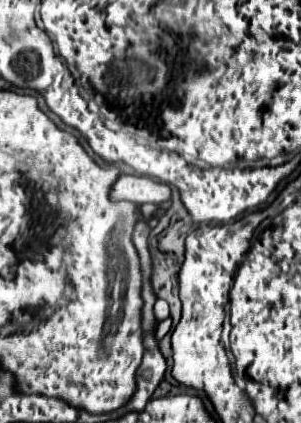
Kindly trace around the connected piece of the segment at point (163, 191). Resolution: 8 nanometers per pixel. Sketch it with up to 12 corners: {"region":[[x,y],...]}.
{"region":[[121,175],[111,201],[165,203],[169,185],[149,177]]}

